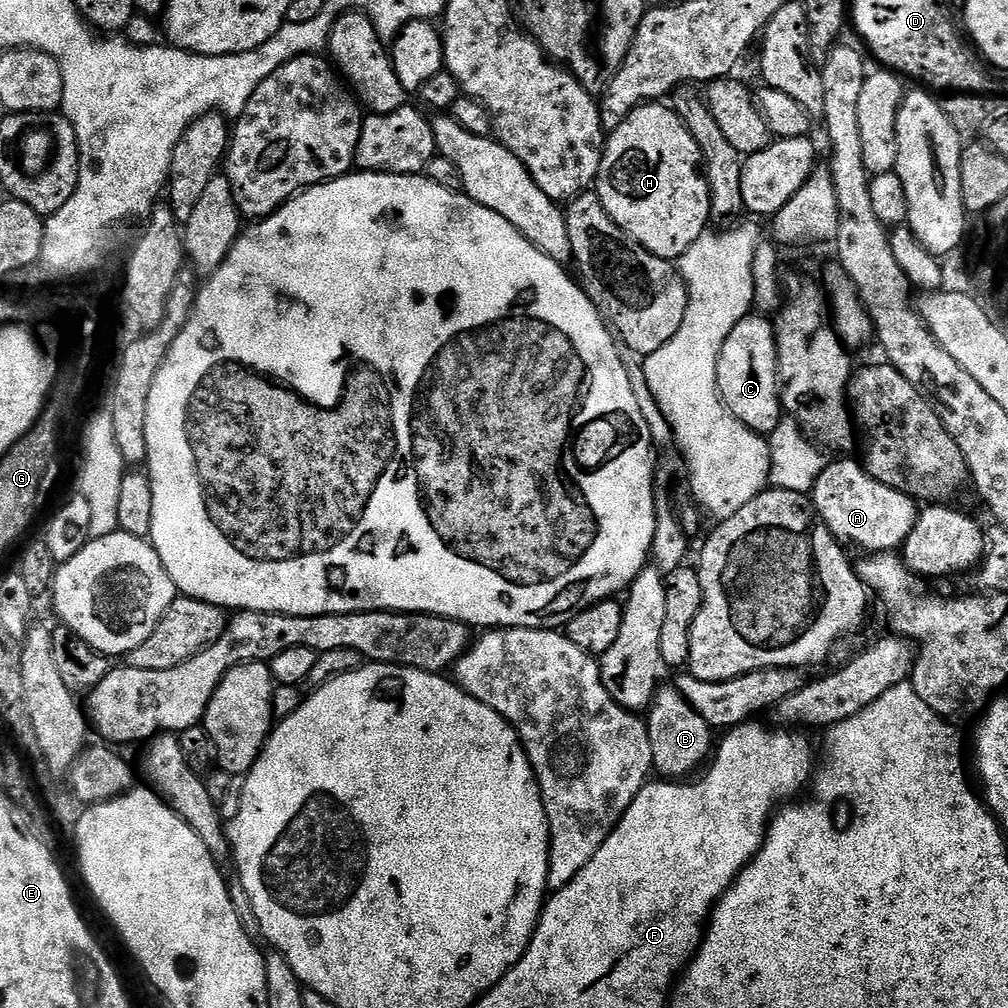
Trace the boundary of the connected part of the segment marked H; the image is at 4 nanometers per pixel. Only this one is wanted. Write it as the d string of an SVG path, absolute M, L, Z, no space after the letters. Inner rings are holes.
M649 102L641 104L626 118L626 122L622 122L622 126L611 129L610 135L607 137L604 146L604 157L602 158L602 166L600 172L596 175L594 191L600 197L602 206L606 210L606 214L610 214L610 218L621 230L621 233L633 245L645 248L650 254L654 254L663 260L673 262L679 261L682 254L686 254L686 250L690 250L690 246L694 246L694 242L698 242L698 238L709 227L708 220L712 216L712 207L710 206L710 190L708 189L708 179L704 177L702 171L702 153L698 142L694 142L694 138L690 134L690 130L686 130L686 126L682 122L682 118L664 102Z

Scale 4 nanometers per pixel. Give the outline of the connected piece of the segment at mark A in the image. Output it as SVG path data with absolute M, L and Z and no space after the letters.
M836 458L828 462L813 483L810 503L817 517L841 545L853 544L861 548L861 553L903 549L921 514L917 501L903 488L891 488L878 482L878 478L869 474L859 459L848 459L852 458Z

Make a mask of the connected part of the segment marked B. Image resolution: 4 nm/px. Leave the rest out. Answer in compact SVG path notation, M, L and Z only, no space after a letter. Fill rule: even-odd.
M668 684L657 689L646 712L645 724L650 737L653 771L661 779L676 782L691 777L711 757L714 748L713 729L677 689Z

